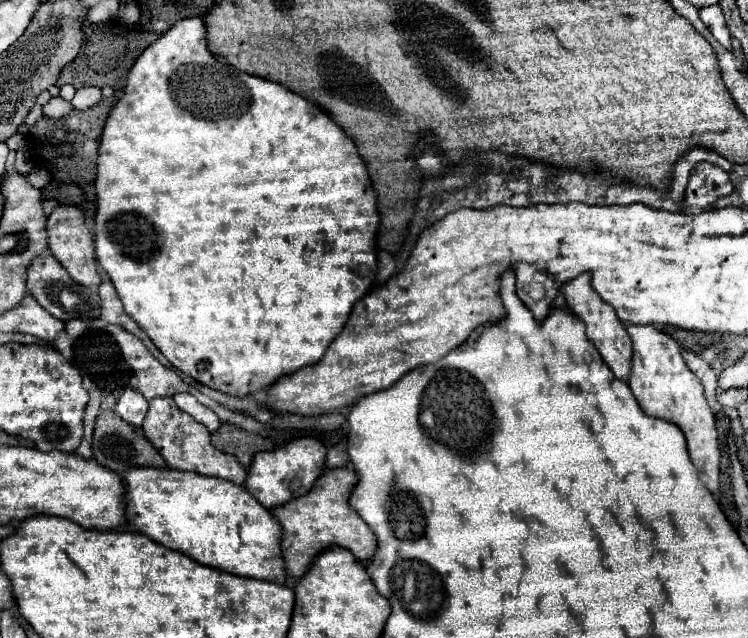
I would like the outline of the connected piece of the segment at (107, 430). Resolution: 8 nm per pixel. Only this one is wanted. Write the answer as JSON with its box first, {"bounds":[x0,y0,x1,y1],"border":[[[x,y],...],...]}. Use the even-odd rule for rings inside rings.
{"bounds":[94,410,166,472],"border":[[[102,410],[98,414],[96,420],[96,428],[94,428],[94,458],[106,466],[112,468],[114,472],[124,472],[130,468],[166,468],[166,460],[158,454],[158,450],[148,442],[148,438],[144,436],[142,428],[136,428],[124,420],[120,420],[120,416],[116,416],[116,412],[112,410]]]}

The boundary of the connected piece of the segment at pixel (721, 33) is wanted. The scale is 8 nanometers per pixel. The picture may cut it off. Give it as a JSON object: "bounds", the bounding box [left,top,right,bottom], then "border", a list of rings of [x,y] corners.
{"bounds":[700,6,732,48],"border":[[[704,6],[700,8],[700,20],[708,26],[708,30],[712,32],[712,36],[726,48],[732,48],[730,46],[730,32],[726,28],[726,22],[724,22],[724,14],[718,6]]]}

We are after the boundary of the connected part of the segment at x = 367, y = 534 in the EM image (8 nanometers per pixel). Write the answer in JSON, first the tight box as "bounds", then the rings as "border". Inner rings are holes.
{"bounds":[272,468,378,578],"border":[[[334,468],[326,470],[314,484],[314,488],[296,500],[290,500],[288,504],[272,510],[278,522],[284,528],[282,534],[282,548],[284,548],[284,562],[286,562],[286,572],[292,578],[302,578],[308,568],[312,566],[316,554],[322,550],[328,550],[332,546],[342,546],[348,548],[358,560],[370,562],[378,540],[372,528],[360,518],[358,512],[352,510],[348,504],[348,498],[358,484],[358,474],[350,468]]]}

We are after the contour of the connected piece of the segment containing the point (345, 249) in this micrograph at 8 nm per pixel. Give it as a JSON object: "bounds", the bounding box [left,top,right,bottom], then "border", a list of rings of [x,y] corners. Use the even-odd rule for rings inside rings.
{"bounds":[94,18,380,396],"border":[[[186,18],[150,44],[132,66],[126,82],[126,96],[112,108],[100,142],[94,242],[98,262],[112,278],[128,316],[140,324],[170,364],[212,390],[230,396],[248,396],[262,392],[280,376],[316,364],[330,342],[342,332],[354,304],[370,292],[376,280],[376,234],[380,214],[372,180],[356,144],[328,114],[276,82],[240,74],[236,68],[220,64],[206,44],[204,18]]]}

